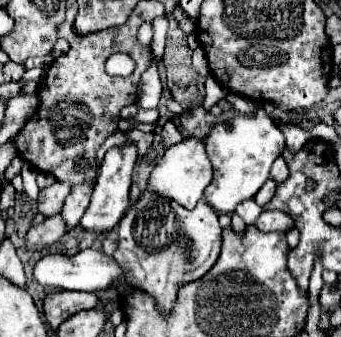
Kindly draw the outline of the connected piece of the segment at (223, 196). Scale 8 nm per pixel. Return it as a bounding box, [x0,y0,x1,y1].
[203,110,285,214]

